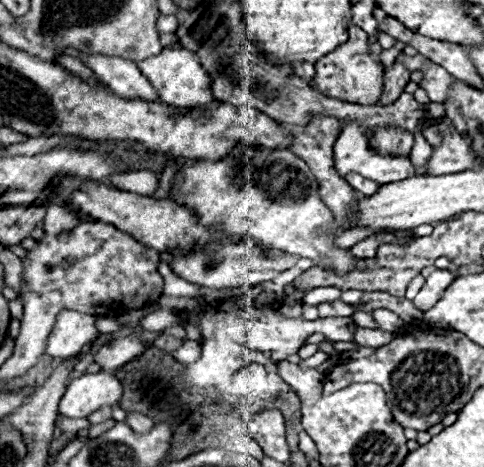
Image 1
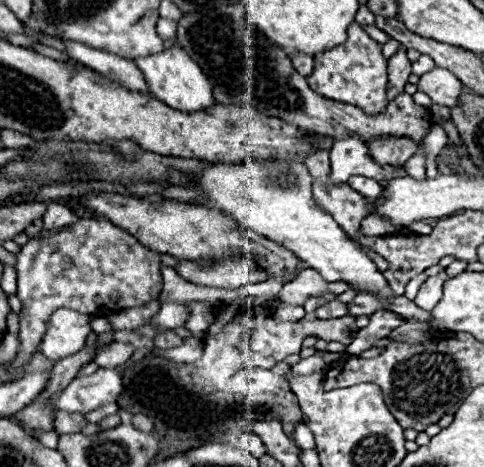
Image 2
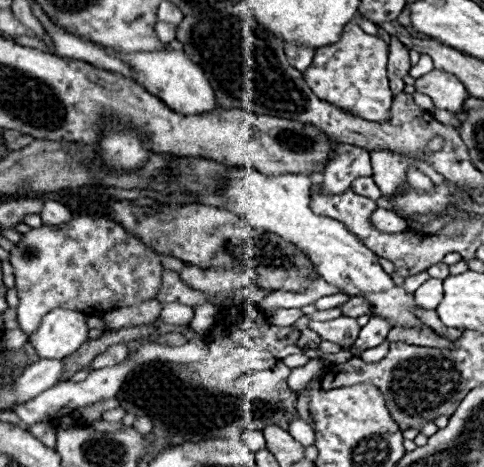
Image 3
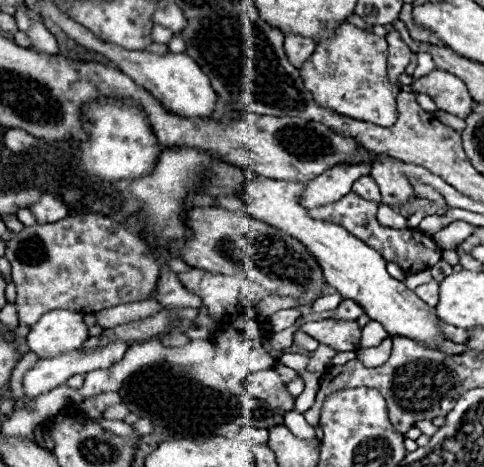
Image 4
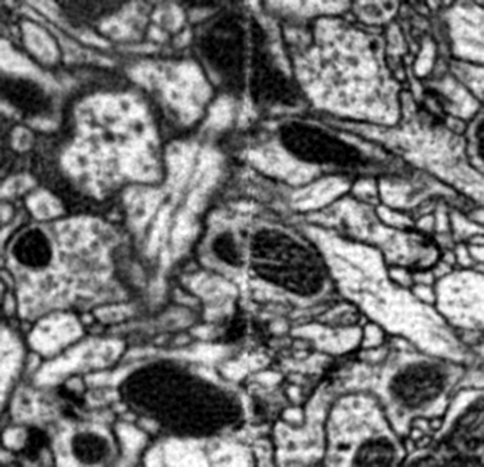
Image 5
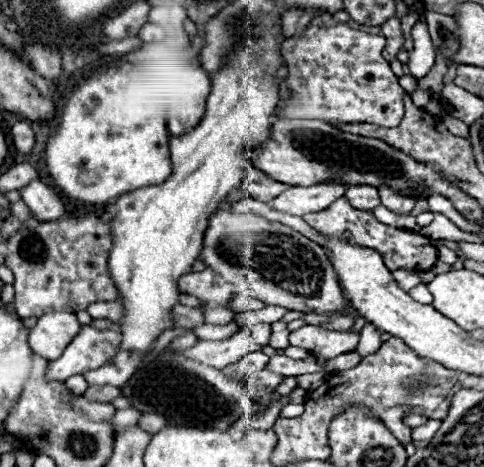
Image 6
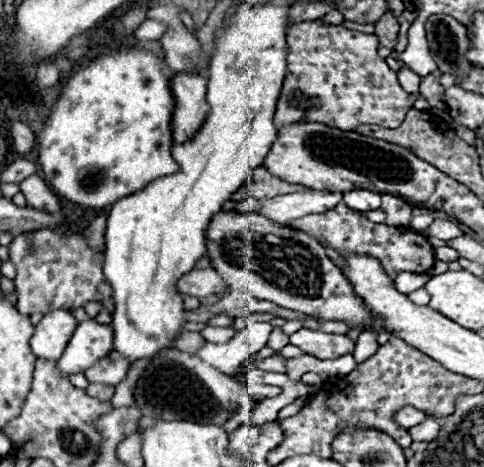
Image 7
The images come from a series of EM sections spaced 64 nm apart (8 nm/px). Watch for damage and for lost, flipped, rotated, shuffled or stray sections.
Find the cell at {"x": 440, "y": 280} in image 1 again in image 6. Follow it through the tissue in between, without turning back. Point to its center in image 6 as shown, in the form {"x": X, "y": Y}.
{"x": 421, "y": 294}

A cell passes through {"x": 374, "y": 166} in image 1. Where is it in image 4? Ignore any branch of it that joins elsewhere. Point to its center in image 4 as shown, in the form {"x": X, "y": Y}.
{"x": 335, "y": 184}

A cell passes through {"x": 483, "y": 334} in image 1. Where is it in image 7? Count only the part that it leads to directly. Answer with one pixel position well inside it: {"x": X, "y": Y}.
{"x": 460, "y": 296}

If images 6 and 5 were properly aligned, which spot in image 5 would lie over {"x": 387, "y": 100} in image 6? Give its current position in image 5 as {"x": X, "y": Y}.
{"x": 387, "y": 100}

